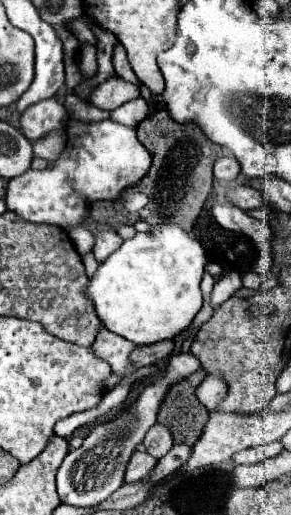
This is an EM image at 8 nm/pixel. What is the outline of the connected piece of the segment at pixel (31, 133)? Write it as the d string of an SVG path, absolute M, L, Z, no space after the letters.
M52 97L30 105L20 117L20 129L28 141L38 141L46 133L54 129L62 129L66 121L68 121L68 115L64 105Z

